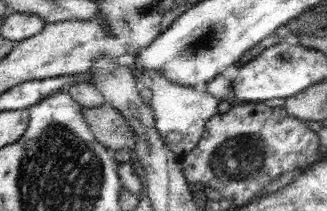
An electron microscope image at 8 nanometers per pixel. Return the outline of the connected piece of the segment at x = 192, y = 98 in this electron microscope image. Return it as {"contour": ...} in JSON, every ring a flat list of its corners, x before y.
{"contour":[[157,71,148,72,147,74,138,72,136,79,137,87,140,87,140,90,144,88,153,90,151,103,156,115,156,130,163,137,168,148,179,159,184,158,201,139,209,119,218,113,218,106,222,99,213,97,204,88,195,89,171,83,170,80,167,80,163,74]]}

